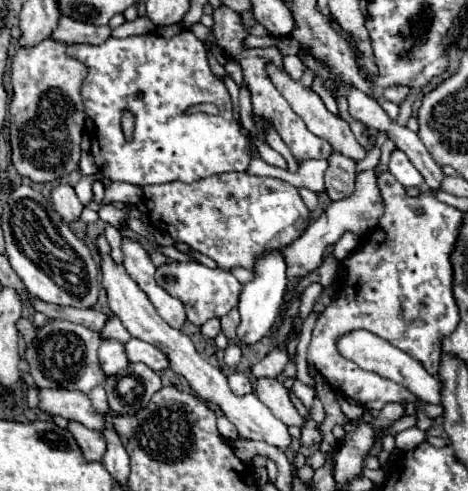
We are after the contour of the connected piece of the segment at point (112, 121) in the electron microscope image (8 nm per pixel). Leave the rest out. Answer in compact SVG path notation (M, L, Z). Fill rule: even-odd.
M181 30L171 38L141 34L123 40L107 38L99 46L71 44L67 54L89 68L81 96L87 116L95 122L91 154L105 178L143 188L175 180L189 184L213 174L249 168L251 146L233 118L231 96L223 80L211 72L205 44L191 30ZM137 92L143 92L141 100L135 98ZM199 104L217 106L217 114L189 112ZM125 110L135 116L131 142L121 130Z

